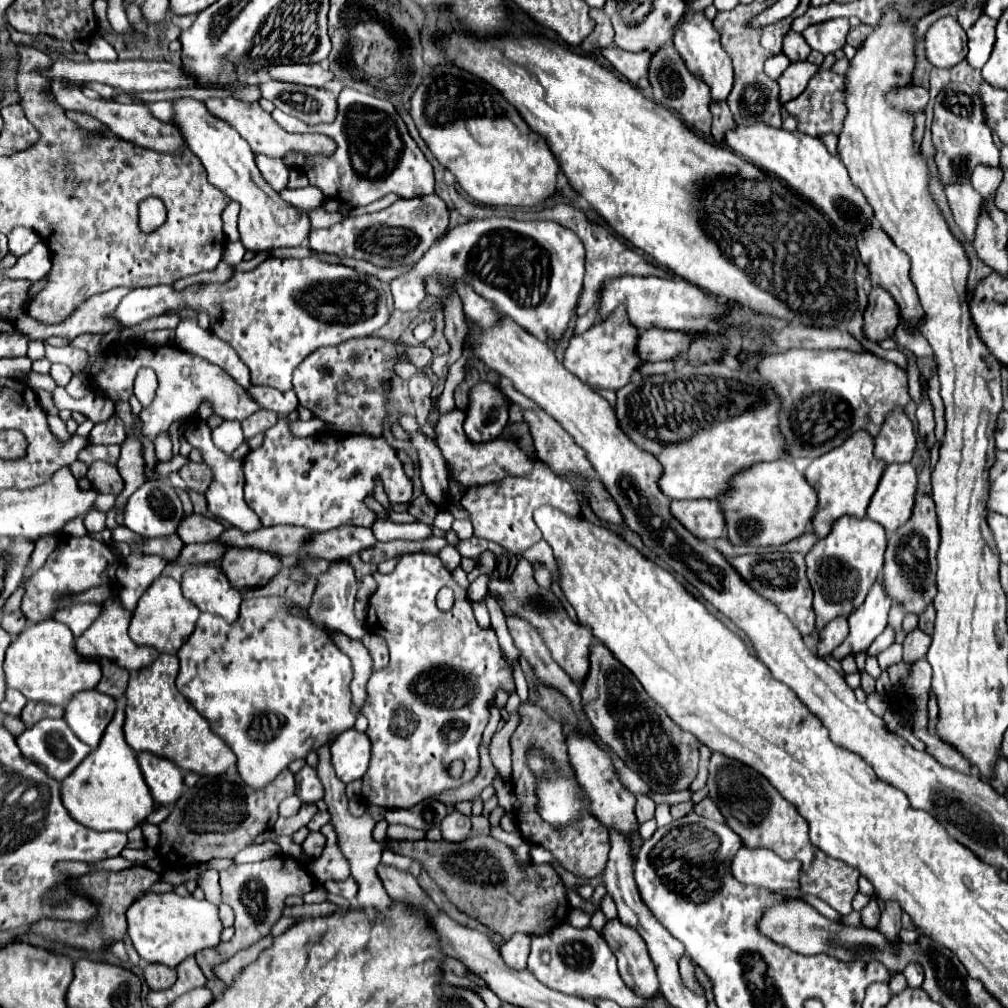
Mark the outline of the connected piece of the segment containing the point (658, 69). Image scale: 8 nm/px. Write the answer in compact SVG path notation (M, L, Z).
M671 43L661 45L655 51L655 57L651 59L651 65L649 65L649 81L653 87L653 99L659 105L665 105L671 111L679 111L685 125L689 125L693 131L709 137L709 127L711 127L711 111L709 111L711 95L709 95L709 89L699 77L695 77L687 71L685 63L681 61L679 53L675 51L675 47Z

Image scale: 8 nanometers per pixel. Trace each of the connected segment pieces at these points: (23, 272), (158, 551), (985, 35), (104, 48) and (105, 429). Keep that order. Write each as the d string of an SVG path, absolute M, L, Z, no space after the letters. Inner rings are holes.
M37 243L29 253L21 255L17 259L17 265L13 269L3 271L9 279L41 279L51 269L51 253L45 243Z
M177 533L169 537L157 537L157 539L147 539L143 545L143 553L149 555L159 555L165 561L175 561L183 549L183 541L179 539Z
M981 15L979 21L966 31L969 50L967 61L971 67L981 69L987 63L991 49L993 49L993 43L995 43L995 25L997 25L995 19Z
M95 39L91 45L91 61L115 61L117 53L105 39Z
M111 417L105 423L97 423L89 433L89 441L95 445L121 445L125 439L125 427L119 417Z

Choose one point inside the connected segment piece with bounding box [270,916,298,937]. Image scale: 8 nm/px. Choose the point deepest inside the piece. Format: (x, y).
(285, 922)

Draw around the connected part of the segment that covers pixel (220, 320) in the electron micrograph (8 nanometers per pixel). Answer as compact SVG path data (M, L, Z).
M269 257L263 263L259 263L253 271L235 273L227 283L221 285L195 283L181 291L175 291L169 285L133 289L119 301L115 315L125 327L133 327L145 319L167 315L171 311L179 313L181 309L205 311L211 319L209 331L237 351L239 359L251 371L251 383L275 387L279 391L291 389L291 373L315 349L327 345L339 345L353 337L367 337L389 321L383 285L377 277L361 275L347 265L325 263L315 257L307 257L307 259Z

